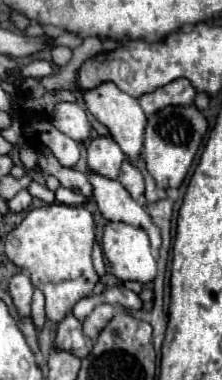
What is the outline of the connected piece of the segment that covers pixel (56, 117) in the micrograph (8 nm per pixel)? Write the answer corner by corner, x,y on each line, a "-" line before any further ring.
59,102
51,112
51,122
57,130
73,140
87,140
91,124
87,120
85,108
79,102

